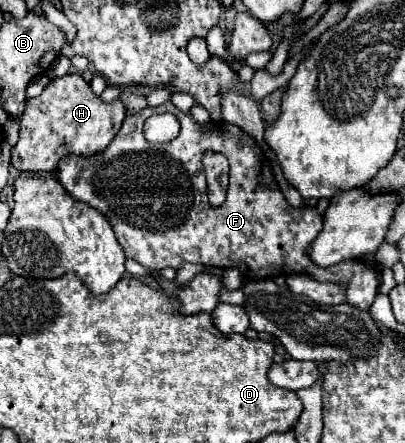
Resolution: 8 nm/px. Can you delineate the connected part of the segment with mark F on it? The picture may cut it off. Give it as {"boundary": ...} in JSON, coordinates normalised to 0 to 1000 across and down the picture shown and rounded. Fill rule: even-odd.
{"boundary":[[[407,230],[398,239],[368,239],[338,257],[323,257],[309,266],[304,289],[279,312],[279,321],[235,352],[205,357],[205,352],[175,352],[156,357],[141,375],[141,406],[151,420],[185,447],[200,451],[230,470],[240,470],[274,506],[304,569],[314,582],[338,587],[368,609],[402,609],[402,605],[432,605],[442,609],[457,591],[486,591],[501,600],[531,600],[531,605],[585,605],[600,628],[615,632],[649,632],[649,628],[684,628],[723,614],[758,614],[773,628],[793,637],[837,637],[857,641],[857,682],[886,700],[911,700],[931,668],[936,646],[936,614],[926,600],[891,591],[891,587],[852,587],[842,596],[827,596],[817,605],[788,605],[778,600],[758,578],[758,555],[783,537],[783,528],[798,515],[798,488],[778,470],[723,470],[704,442],[694,438],[684,406],[669,388],[669,370],[654,357],[644,330],[600,293],[565,275],[511,275],[506,284],[477,275],[477,262],[467,253],[447,253],[422,230]],[[422,253],[447,275],[447,302],[417,321],[417,325],[368,325],[353,307],[353,275],[373,257]],[[511,339],[546,343],[560,352],[570,370],[570,402],[565,402],[565,429],[560,451],[541,470],[521,470],[511,451],[511,415],[506,415],[506,388],[496,357]]]}

